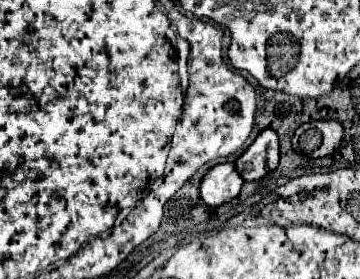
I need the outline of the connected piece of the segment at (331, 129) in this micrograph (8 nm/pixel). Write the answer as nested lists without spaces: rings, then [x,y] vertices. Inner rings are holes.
[[[320,120],[320,122],[314,122],[314,128],[320,130],[322,134],[322,144],[320,148],[316,148],[310,158],[322,158],[322,156],[328,156],[332,154],[338,146],[340,146],[340,140],[344,136],[344,130],[342,130],[342,124],[334,122],[334,120]]]

